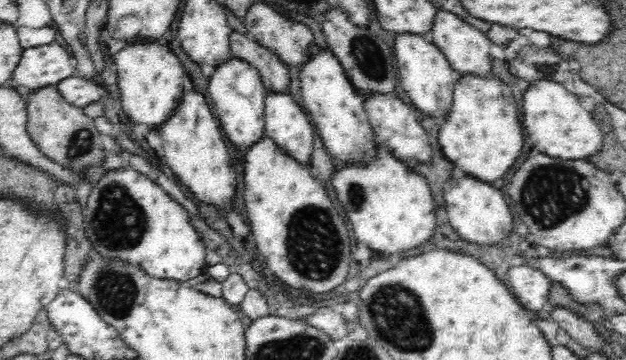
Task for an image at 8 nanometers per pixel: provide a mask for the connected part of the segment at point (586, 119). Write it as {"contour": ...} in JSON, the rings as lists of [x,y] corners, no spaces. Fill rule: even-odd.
{"contour":[[[549,79],[532,81],[524,91],[522,113],[524,131],[540,153],[548,153],[560,160],[583,160],[601,150],[603,133],[594,116],[580,105],[580,98],[560,82]]]}

